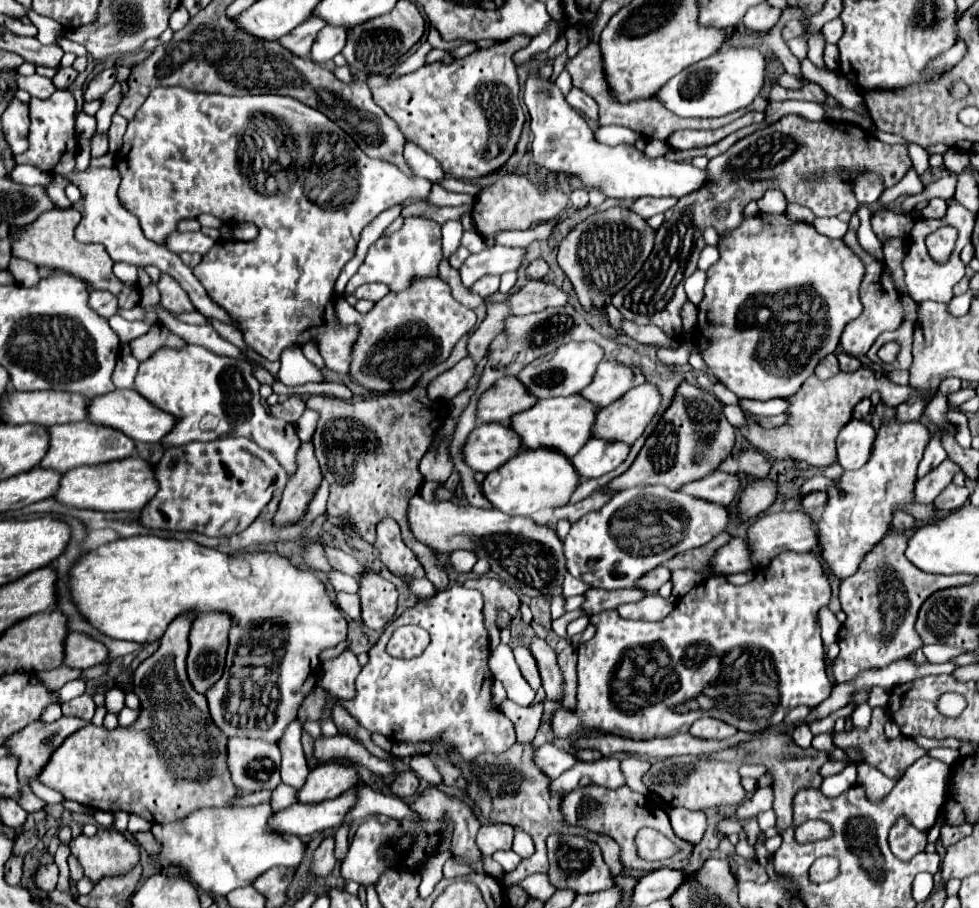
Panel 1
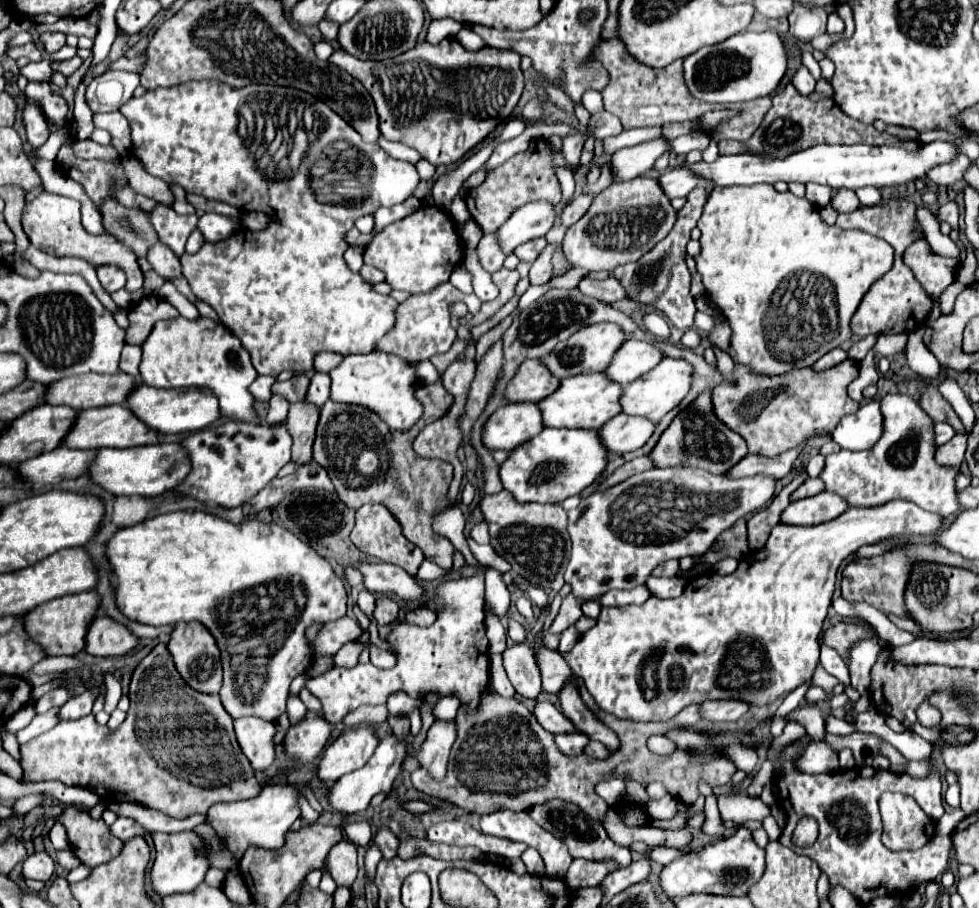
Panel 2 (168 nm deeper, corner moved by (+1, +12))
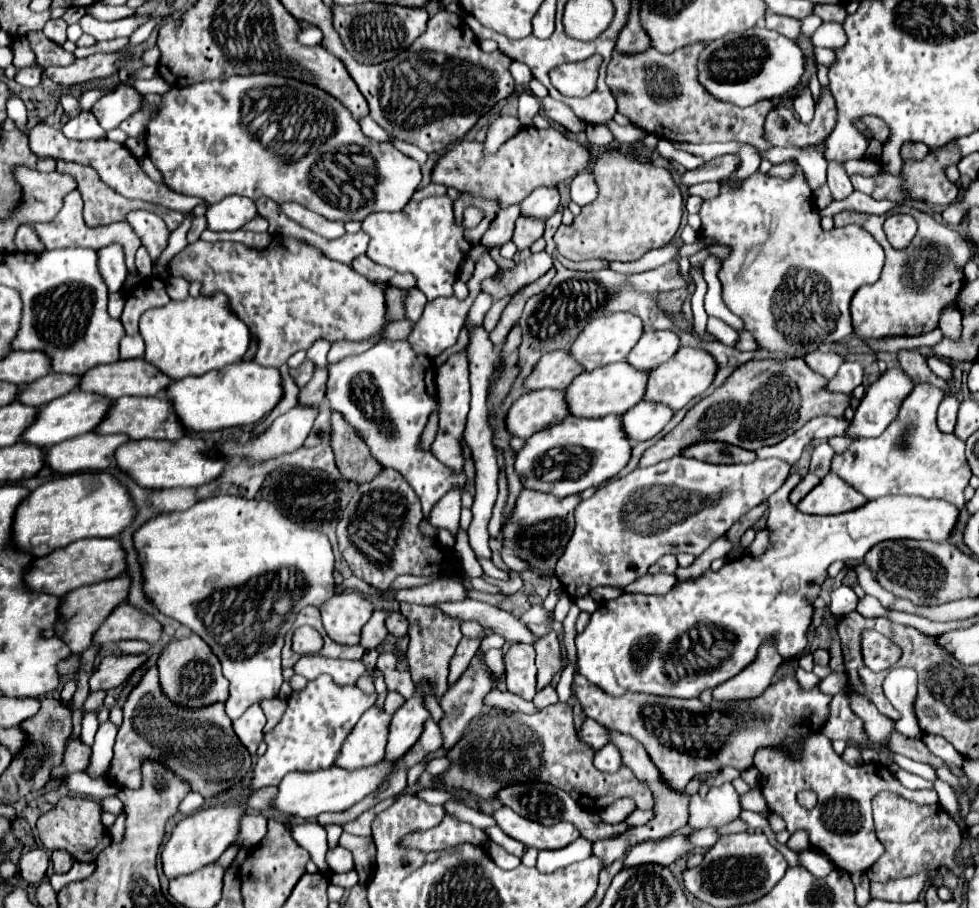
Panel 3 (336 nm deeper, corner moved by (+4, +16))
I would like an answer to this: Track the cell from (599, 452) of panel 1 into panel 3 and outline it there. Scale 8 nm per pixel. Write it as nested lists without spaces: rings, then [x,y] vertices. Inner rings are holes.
[[[642,400],[622,416],[622,424],[626,432],[630,432],[630,440],[642,442],[654,438],[674,416],[674,410],[660,402]]]

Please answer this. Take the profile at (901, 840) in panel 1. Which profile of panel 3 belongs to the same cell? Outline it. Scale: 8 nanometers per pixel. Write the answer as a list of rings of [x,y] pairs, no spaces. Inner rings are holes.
[[[878,794],[872,800],[876,836],[884,846],[884,854],[868,870],[870,880],[886,882],[894,878],[914,876],[934,868],[956,868],[954,852],[960,846],[962,832],[956,822],[942,810],[942,806],[920,806],[894,794]]]

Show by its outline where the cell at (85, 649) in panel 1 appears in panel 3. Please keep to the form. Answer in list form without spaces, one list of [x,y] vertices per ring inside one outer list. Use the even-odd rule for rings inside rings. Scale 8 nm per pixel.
[[[120,604],[108,620],[98,628],[94,642],[120,642],[120,640],[146,640],[150,644],[158,642],[162,636],[162,624],[142,608],[132,604]]]

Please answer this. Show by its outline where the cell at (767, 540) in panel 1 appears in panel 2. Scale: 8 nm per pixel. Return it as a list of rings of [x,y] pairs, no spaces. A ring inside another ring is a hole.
[[[821,492],[811,498],[803,498],[791,502],[781,514],[781,524],[797,524],[797,526],[815,526],[837,518],[849,506],[831,492]]]

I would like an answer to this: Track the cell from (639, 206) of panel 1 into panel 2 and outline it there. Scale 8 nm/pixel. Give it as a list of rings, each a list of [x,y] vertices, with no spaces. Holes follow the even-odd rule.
[[[683,168],[667,170],[659,176],[659,186],[661,186],[663,194],[669,198],[687,196],[697,184],[699,184],[699,180],[695,176],[689,176],[689,172],[685,172]]]

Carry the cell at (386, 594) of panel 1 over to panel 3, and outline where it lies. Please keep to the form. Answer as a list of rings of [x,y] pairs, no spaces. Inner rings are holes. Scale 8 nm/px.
[[[392,612],[386,620],[386,626],[392,636],[398,636],[398,638],[408,636],[408,620],[400,612]]]

